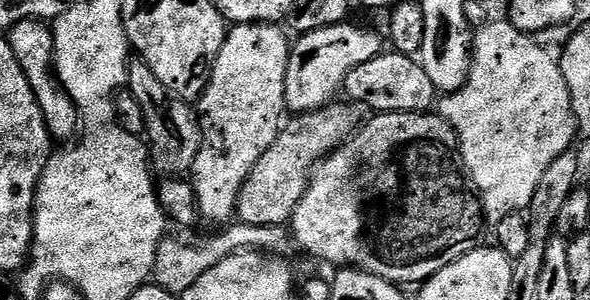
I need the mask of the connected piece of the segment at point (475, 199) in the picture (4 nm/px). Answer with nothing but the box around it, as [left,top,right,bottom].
[290,112,486,284]

